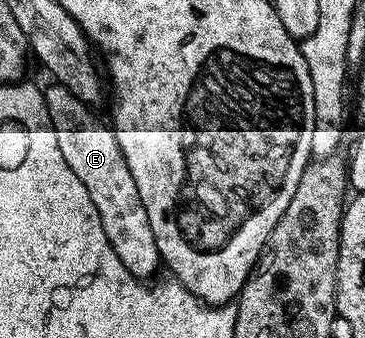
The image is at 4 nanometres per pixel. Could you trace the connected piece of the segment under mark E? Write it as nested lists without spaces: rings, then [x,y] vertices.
[[[56,81],[50,84],[44,88],[45,104],[55,141],[59,141],[59,153],[63,153],[67,165],[71,165],[71,173],[75,173],[75,177],[83,181],[87,193],[91,193],[91,201],[95,201],[95,209],[99,209],[99,221],[103,221],[103,233],[107,233],[115,257],[119,257],[137,279],[152,280],[157,267],[162,266],[161,254],[155,245],[155,233],[151,233],[147,209],[139,197],[135,177],[131,177],[131,169],[127,169],[127,157],[123,157],[123,149],[119,149],[112,126],[97,123],[89,112],[92,111],[90,104],[79,101],[71,89]]]

